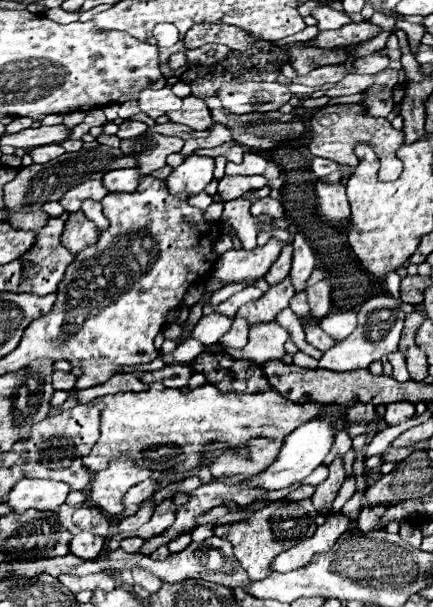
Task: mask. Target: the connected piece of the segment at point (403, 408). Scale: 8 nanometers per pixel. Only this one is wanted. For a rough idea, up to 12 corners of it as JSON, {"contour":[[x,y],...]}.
{"contour":[[393,402],[387,406],[383,420],[399,424],[413,418],[415,406],[409,402]]}

